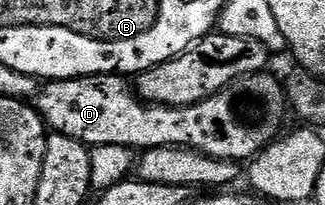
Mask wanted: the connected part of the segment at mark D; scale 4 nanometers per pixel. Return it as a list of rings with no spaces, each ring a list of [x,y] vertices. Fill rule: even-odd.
[[[269,74],[245,75],[203,102],[192,103],[190,107],[162,107],[144,102],[135,94],[130,80],[124,75],[84,75],[82,79],[46,82],[36,96],[35,110],[45,120],[45,126],[50,132],[71,137],[90,149],[119,145],[144,153],[156,147],[187,147],[202,151],[213,159],[252,161],[282,134],[285,111],[287,113],[285,84],[280,78],[276,79]]]

